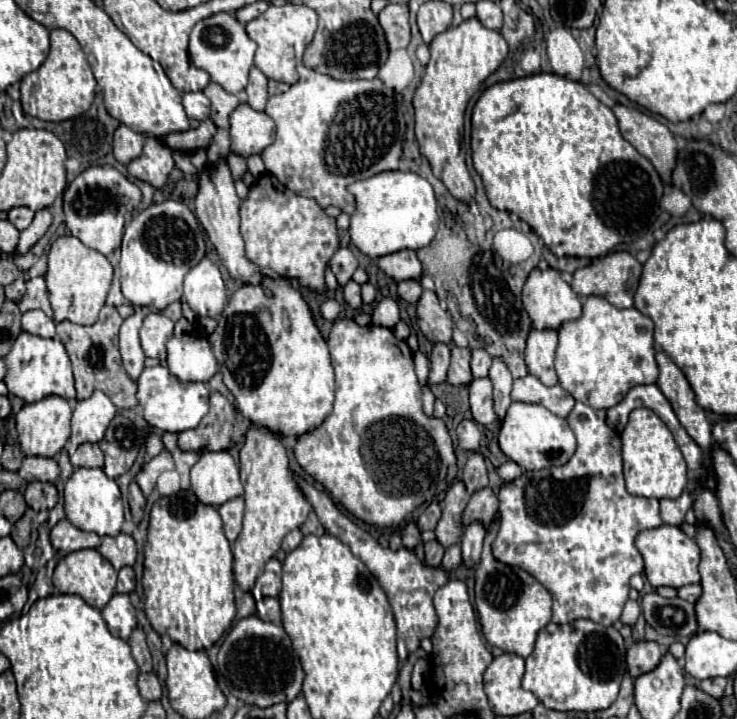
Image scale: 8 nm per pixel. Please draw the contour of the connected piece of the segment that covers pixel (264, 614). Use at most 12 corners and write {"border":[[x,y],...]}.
{"border":[[267,597],[256,602],[256,614],[281,624],[280,603]]}

